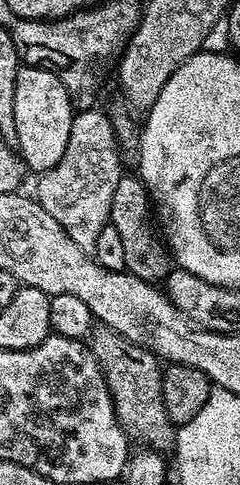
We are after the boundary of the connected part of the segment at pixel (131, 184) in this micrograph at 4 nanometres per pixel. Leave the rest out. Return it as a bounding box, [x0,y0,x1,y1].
[109,176,172,284]

